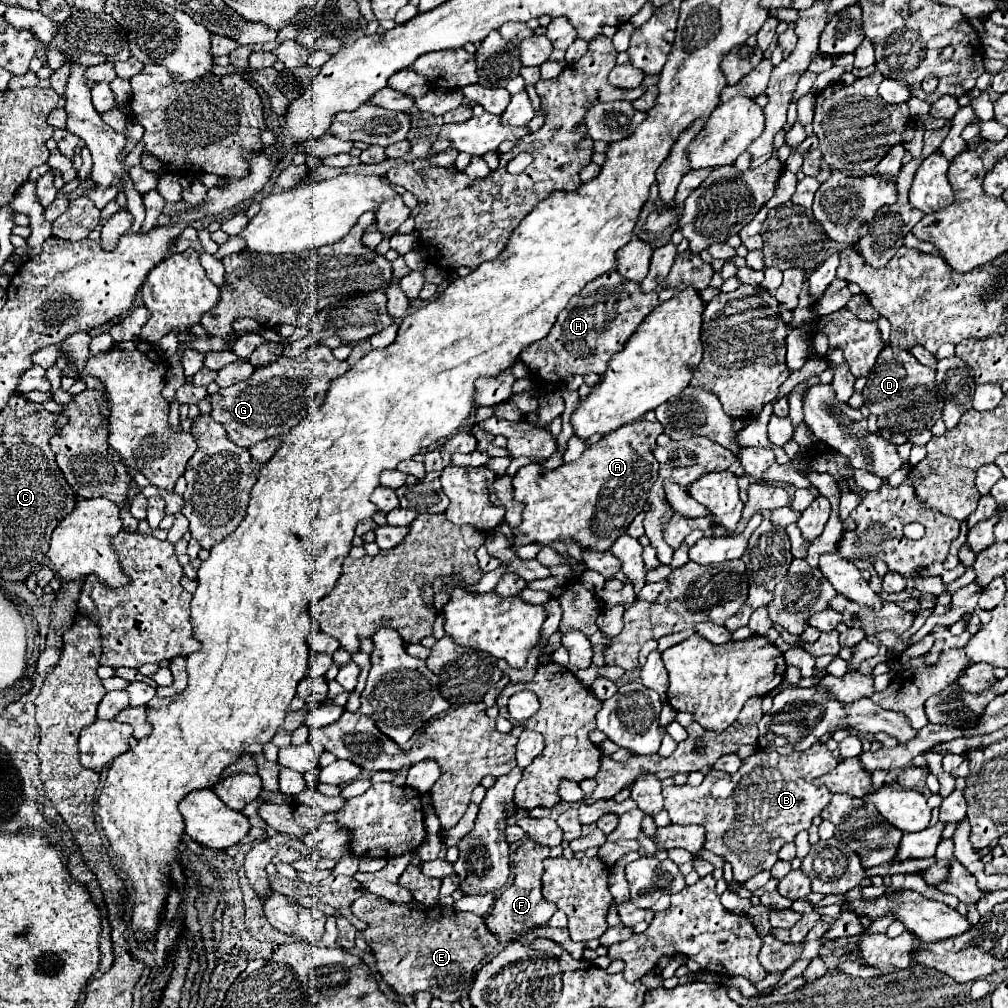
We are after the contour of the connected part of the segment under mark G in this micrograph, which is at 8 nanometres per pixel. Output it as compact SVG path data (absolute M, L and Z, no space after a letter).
M312 345L308 347L302 355L298 357L280 357L278 361L274 363L268 363L268 365L262 365L262 367L256 367L252 377L246 379L246 381L240 381L240 383L234 383L230 387L224 387L220 389L218 393L210 395L210 405L212 405L212 419L222 423L224 429L228 431L228 437L232 443L240 445L240 447L250 447L252 443L258 443L262 439L268 439L268 437L280 437L280 435L286 435L294 425L298 425L298 421L306 415L306 413L312 413L316 411L322 401L324 401L324 395L328 391L328 383L334 379L334 377L340 377L348 371L348 361L340 361L332 355L330 347L326 345Z

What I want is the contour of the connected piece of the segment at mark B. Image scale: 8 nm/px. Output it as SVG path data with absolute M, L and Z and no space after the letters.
M822 743L790 755L760 749L732 775L710 769L700 787L664 787L664 809L672 823L702 825L706 829L704 849L724 857L734 869L734 879L744 883L758 871L770 871L778 861L780 847L794 841L798 831L808 829L812 819L830 803L832 793L826 787L812 785L812 779L828 773L836 763L832 751Z

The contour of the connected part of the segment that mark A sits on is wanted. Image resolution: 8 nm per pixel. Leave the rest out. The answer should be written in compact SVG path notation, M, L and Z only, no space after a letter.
M636 421L604 435L572 463L548 471L538 463L520 467L512 479L512 487L514 499L524 503L524 511L522 523L512 529L514 547L532 541L548 545L554 539L574 539L580 547L608 551L646 505L648 491L660 469L652 453L658 435L662 435L660 421Z

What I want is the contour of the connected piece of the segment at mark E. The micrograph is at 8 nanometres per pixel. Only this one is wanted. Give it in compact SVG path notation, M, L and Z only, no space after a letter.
M366 891L354 905L350 907L352 913L368 923L368 927L362 931L362 939L368 943L376 957L378 971L382 975L382 981L388 983L396 993L400 995L414 995L418 991L428 991L432 997L438 997L442 1001L462 1001L466 999L466 993L474 981L474 973L484 957L494 953L498 939L486 929L484 919L474 913L462 913L454 907L444 905L422 905L420 901L410 903L394 903L386 897L374 895Z

